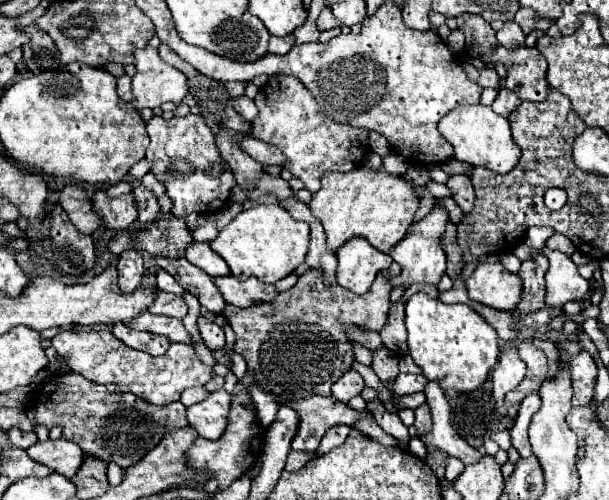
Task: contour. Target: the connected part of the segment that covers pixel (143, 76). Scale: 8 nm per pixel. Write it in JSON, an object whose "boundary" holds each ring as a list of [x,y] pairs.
{"boundary":[[[144,47],[138,49],[134,53],[136,57],[136,75],[132,77],[132,91],[136,95],[136,101],[132,103],[136,109],[144,109],[144,107],[160,107],[166,101],[174,101],[180,103],[184,99],[184,95],[188,93],[188,85],[186,85],[186,75],[182,71],[178,71],[176,67],[164,63],[158,55],[158,49],[154,47]]]}

